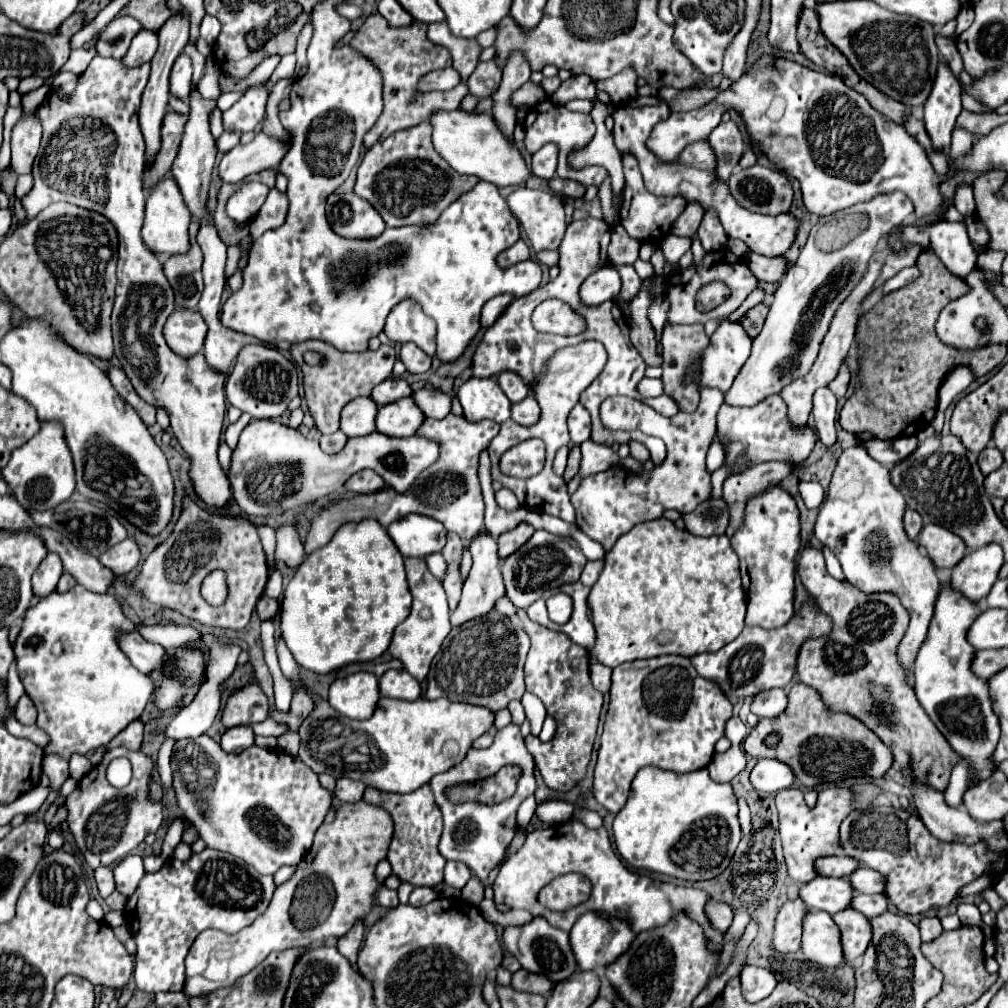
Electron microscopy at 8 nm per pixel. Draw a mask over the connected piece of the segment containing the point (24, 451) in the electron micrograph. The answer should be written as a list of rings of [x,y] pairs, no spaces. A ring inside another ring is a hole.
[[[57,422],[43,424],[37,436],[33,436],[21,448],[15,448],[9,464],[1,470],[1,476],[13,490],[19,504],[25,508],[55,508],[61,502],[69,500],[75,492],[75,466],[65,444],[63,426]]]

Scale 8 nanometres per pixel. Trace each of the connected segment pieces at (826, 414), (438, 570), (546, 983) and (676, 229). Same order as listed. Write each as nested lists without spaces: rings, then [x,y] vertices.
[[[823,386],[813,394],[813,416],[815,416],[815,426],[817,434],[825,446],[832,446],[837,442],[835,436],[835,416],[837,416],[837,398],[835,394]]]
[[[431,554],[429,558],[425,558],[425,562],[427,562],[427,566],[429,566],[429,572],[435,574],[435,576],[441,580],[443,574],[445,574],[445,568],[447,568],[443,556],[441,556],[441,554]]]
[[[523,968],[517,970],[513,974],[513,982],[511,986],[519,992],[531,992],[531,994],[541,994],[541,996],[547,996],[553,988],[553,982],[547,978],[547,976],[541,976],[541,974],[533,974],[533,972],[525,972]]]
[[[687,204],[687,208],[683,210],[683,214],[679,214],[679,218],[675,220],[671,232],[675,236],[695,236],[701,218],[703,218],[703,208],[699,204]]]

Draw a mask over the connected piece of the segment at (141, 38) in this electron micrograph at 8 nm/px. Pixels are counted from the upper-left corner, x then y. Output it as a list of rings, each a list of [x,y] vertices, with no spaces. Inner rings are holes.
[[[141,30],[135,40],[131,42],[131,48],[127,52],[127,56],[123,56],[123,66],[131,68],[131,66],[139,66],[145,62],[151,62],[151,58],[157,52],[157,34],[149,32],[149,30]]]

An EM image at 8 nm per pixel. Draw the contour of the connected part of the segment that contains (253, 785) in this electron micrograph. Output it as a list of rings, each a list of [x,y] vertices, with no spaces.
[[[207,734],[189,740],[189,750],[187,740],[179,744],[183,752],[189,752],[181,756],[189,766],[179,770],[179,762],[171,760],[177,808],[209,848],[239,856],[259,874],[275,874],[281,866],[297,866],[303,860],[333,802],[333,794],[319,784],[311,768],[283,750],[251,746],[241,754],[227,754]]]

